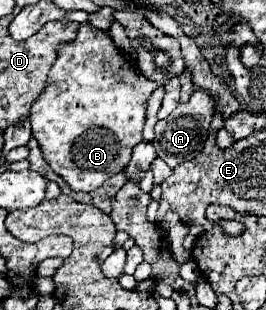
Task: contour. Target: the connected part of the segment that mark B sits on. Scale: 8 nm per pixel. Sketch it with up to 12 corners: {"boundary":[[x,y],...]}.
{"boundary":[[107,31],[61,43],[29,109],[73,191],[129,165],[157,89]]}

